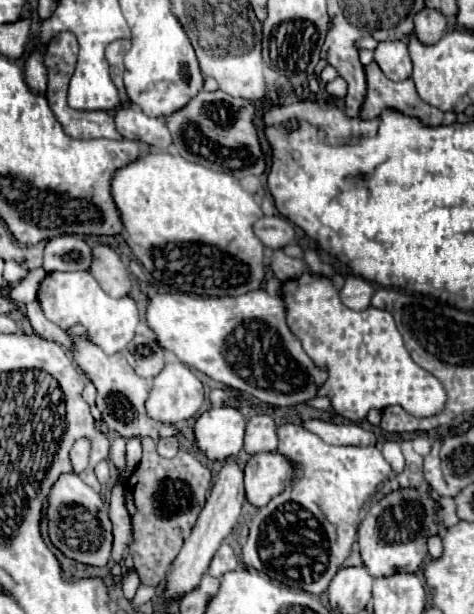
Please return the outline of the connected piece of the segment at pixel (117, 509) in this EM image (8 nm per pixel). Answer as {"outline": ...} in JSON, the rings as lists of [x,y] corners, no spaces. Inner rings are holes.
{"outline":[[[115,484],[109,500],[109,518],[113,522],[113,560],[121,562],[129,542],[131,542],[131,516],[125,508],[125,494],[123,486]]]}

